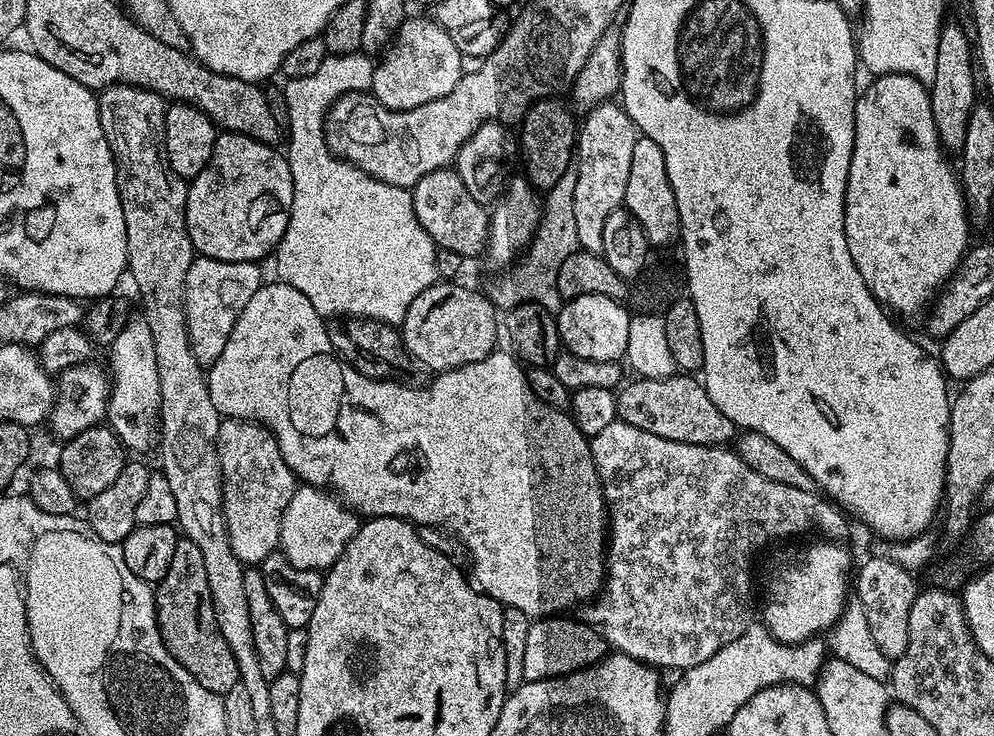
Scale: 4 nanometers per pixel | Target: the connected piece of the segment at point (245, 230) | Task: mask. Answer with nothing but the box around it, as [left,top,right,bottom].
[186,131,294,262]

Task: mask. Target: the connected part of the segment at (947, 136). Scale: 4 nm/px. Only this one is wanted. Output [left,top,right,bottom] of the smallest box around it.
[930,23,978,153]

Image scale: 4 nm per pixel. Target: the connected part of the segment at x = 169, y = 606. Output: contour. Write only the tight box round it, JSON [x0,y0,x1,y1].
[154,538,241,694]

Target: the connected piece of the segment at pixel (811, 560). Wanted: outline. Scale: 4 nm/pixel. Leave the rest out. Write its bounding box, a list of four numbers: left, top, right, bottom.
[759,543,850,644]

